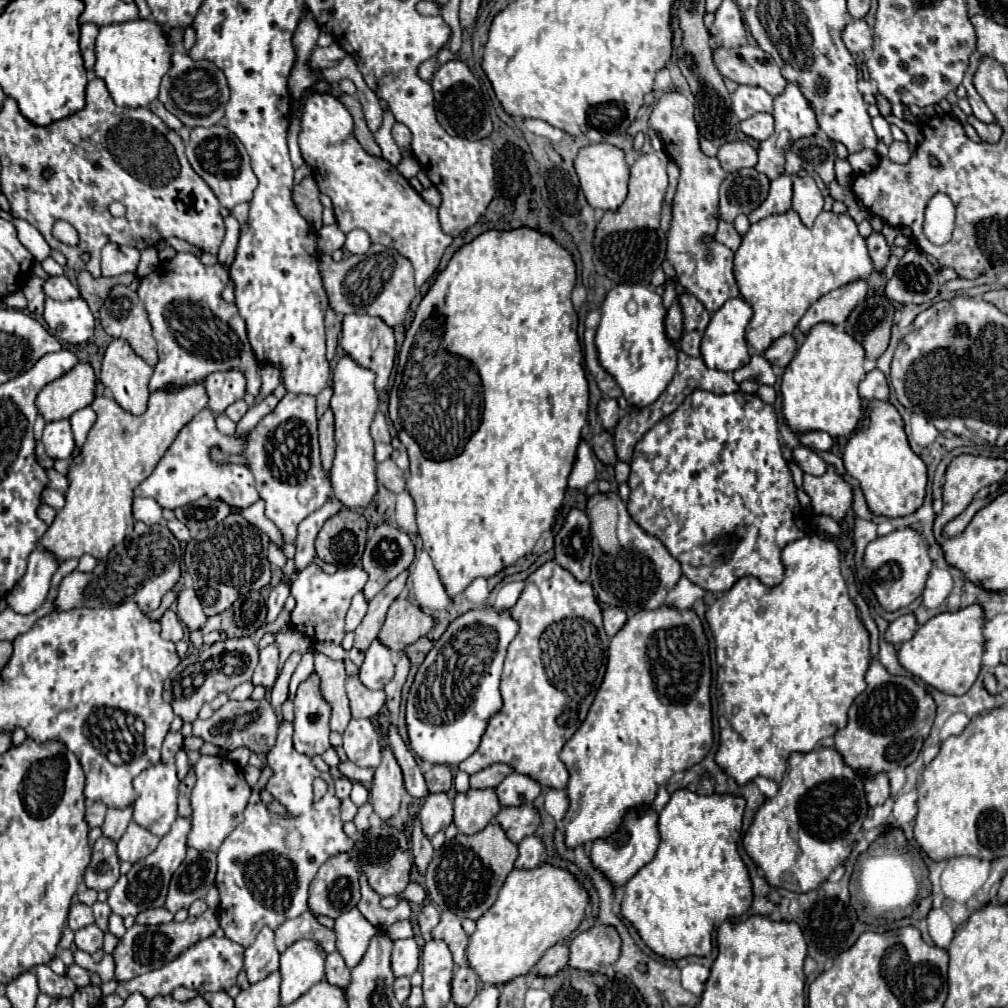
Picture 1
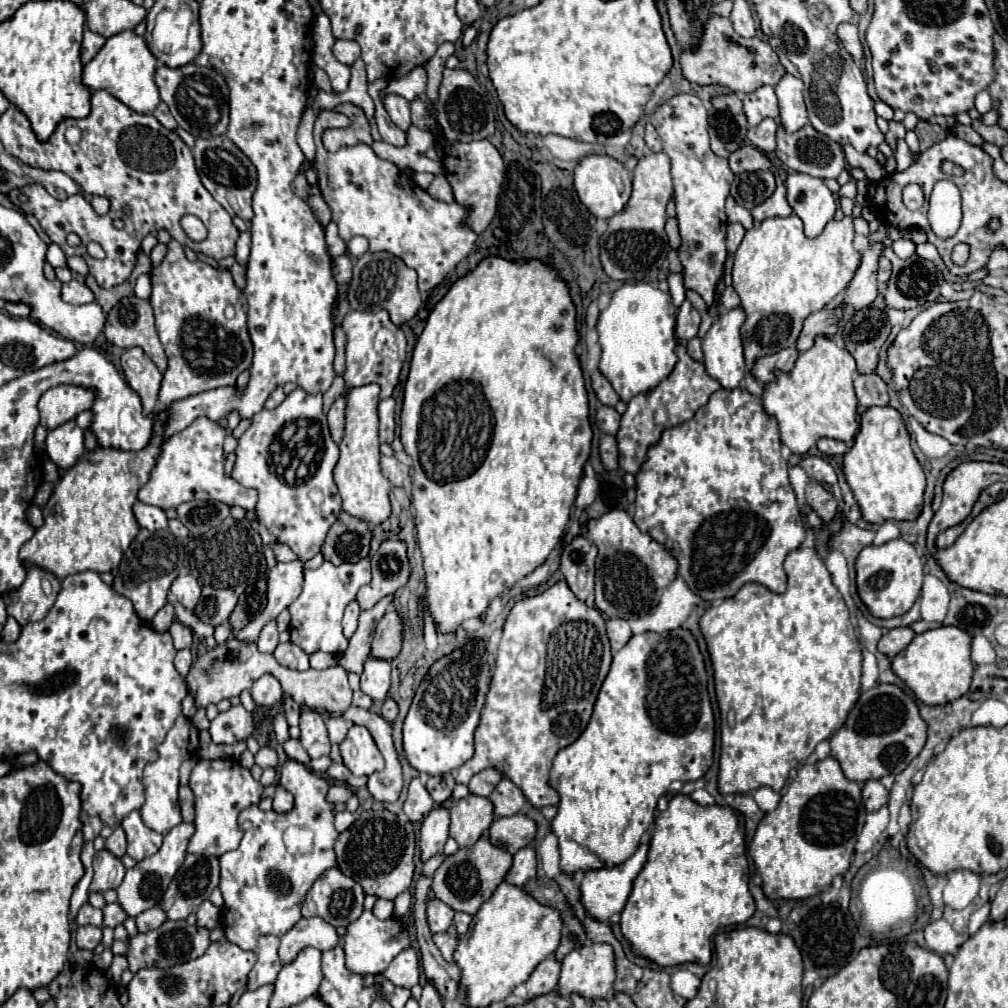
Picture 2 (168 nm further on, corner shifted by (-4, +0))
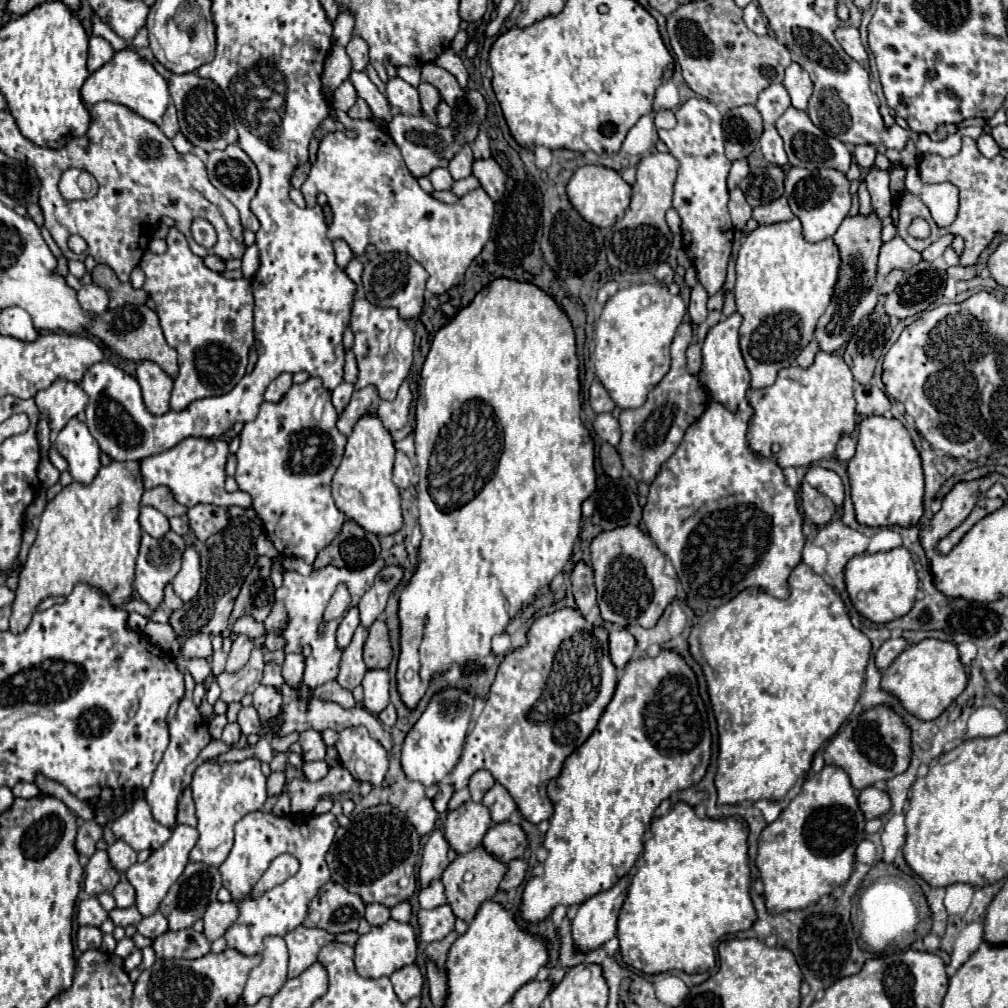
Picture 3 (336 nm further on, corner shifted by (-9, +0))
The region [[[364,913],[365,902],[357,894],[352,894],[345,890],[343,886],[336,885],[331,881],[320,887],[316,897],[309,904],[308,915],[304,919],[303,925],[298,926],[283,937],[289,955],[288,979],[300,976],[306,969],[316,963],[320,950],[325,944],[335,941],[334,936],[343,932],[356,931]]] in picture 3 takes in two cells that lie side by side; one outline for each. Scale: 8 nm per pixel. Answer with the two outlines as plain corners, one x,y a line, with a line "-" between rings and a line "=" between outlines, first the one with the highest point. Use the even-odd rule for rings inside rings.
328,881
310,902
303,926
326,930
336,936
356,931
364,913
365,902
360,896
=
303,925
288,932
283,938
289,955
288,979
303,974
318,961
318,954
322,947
335,941
335,937
326,930
305,928

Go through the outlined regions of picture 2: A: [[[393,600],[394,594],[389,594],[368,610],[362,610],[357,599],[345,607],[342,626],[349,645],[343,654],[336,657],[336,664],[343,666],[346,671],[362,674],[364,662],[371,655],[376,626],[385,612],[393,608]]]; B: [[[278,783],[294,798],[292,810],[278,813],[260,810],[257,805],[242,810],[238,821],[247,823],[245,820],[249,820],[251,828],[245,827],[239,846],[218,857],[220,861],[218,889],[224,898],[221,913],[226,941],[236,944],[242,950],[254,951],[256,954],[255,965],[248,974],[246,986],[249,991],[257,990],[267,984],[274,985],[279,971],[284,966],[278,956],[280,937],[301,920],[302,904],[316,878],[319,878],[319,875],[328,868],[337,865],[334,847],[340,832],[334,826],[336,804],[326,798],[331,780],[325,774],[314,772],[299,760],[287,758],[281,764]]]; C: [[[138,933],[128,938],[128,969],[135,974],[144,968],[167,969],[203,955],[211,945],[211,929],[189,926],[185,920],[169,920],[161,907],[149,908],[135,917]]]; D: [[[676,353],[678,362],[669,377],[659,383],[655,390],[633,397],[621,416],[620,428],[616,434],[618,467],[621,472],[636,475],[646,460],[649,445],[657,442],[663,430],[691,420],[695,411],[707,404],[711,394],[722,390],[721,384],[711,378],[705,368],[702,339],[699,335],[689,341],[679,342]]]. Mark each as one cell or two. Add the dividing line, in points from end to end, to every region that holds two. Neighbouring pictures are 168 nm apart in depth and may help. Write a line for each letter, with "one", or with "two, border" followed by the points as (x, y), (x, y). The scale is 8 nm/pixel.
A: two, border (362, 610), (358, 616), (357, 627), (350, 636), (350, 639)
B: two, border (279, 937), (272, 934), (263, 934), (257, 940), (254, 951)
C: two, border (167, 919), (153, 929), (138, 933)
D: two, border (685, 342), (686, 351), (695, 359), (703, 361)

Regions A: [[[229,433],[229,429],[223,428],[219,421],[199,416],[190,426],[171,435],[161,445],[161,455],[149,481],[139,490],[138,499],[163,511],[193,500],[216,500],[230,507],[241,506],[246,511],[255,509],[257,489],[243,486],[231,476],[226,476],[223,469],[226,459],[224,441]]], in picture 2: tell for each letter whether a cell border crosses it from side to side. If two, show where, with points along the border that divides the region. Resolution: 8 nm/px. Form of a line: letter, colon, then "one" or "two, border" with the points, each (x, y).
A: one

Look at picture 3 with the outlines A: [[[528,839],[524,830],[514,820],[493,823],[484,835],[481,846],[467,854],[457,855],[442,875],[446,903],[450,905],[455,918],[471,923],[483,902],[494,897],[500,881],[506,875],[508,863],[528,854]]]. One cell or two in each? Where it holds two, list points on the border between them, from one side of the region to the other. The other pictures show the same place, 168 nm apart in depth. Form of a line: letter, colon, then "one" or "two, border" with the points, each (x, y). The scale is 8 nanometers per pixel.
A: two, border (481, 846), (494, 857), (506, 865)

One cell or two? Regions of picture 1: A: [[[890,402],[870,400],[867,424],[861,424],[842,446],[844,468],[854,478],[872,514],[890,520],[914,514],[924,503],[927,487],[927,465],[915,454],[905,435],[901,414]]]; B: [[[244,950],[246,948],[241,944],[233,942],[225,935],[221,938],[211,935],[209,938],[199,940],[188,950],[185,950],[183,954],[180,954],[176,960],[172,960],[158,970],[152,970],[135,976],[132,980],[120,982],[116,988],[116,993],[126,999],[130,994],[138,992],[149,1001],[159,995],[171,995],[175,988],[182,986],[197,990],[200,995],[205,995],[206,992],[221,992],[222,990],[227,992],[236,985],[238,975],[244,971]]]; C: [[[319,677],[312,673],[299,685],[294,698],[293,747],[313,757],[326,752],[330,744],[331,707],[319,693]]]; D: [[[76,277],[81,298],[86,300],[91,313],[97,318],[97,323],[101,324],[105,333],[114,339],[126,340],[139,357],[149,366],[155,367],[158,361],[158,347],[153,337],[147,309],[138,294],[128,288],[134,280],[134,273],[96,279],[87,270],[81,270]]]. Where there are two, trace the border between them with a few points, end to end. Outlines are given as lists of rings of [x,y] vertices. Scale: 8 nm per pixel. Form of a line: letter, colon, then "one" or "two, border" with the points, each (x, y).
A: one
B: one
C: one
D: two, border (128, 286), (117, 284), (100, 306), (97, 317)

